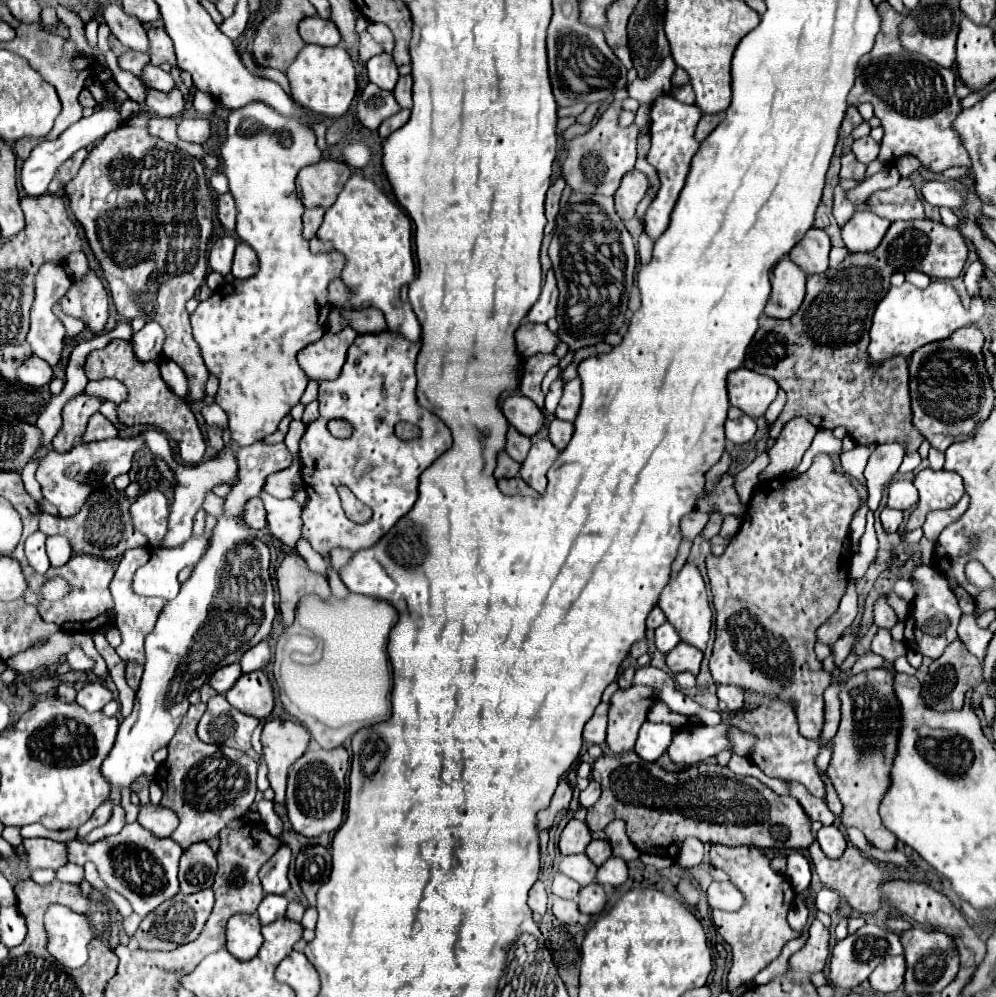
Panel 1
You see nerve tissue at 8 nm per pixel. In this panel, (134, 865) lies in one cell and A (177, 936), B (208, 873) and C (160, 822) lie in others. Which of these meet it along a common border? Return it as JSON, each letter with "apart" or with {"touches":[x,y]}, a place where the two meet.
{"A":{"touches":[160,904]},"B":{"touches":[178,867]},"C":{"touches":[151,831]}}

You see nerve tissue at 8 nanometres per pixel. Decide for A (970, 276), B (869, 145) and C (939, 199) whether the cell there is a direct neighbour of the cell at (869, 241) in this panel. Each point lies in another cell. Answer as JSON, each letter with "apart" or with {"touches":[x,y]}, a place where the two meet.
{"A":"apart","B":"apart","C":"apart"}

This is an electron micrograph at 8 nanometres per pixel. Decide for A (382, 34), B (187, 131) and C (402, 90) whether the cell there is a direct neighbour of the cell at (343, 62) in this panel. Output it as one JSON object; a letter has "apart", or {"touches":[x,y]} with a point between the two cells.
{"A":"apart","B":"apart","C":"apart"}

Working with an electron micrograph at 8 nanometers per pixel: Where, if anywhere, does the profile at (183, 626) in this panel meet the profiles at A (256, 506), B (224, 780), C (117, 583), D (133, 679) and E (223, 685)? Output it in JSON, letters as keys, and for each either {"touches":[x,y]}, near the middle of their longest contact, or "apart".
{"A":{"touches":[245,507]},"B":{"touches":[179,726]},"C":{"touches":[151,631]},"D":{"touches":[141,678]},"E":{"touches":[221,666]}}

